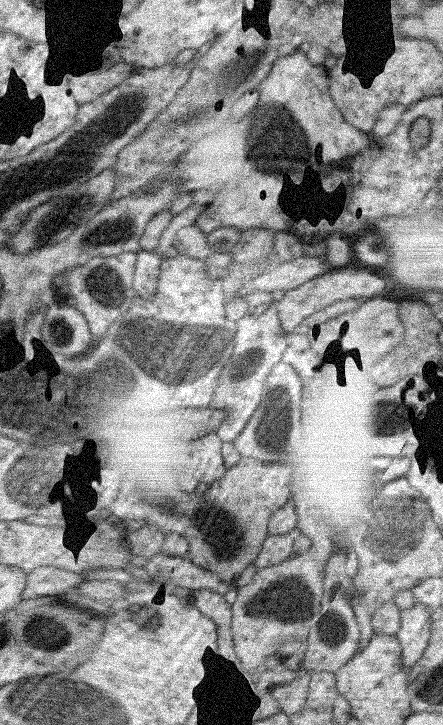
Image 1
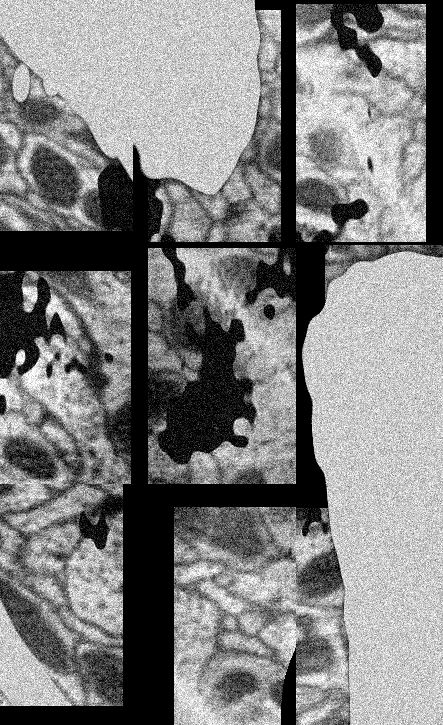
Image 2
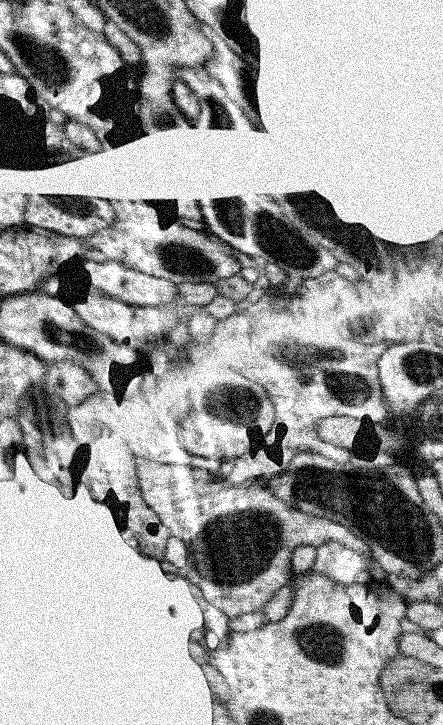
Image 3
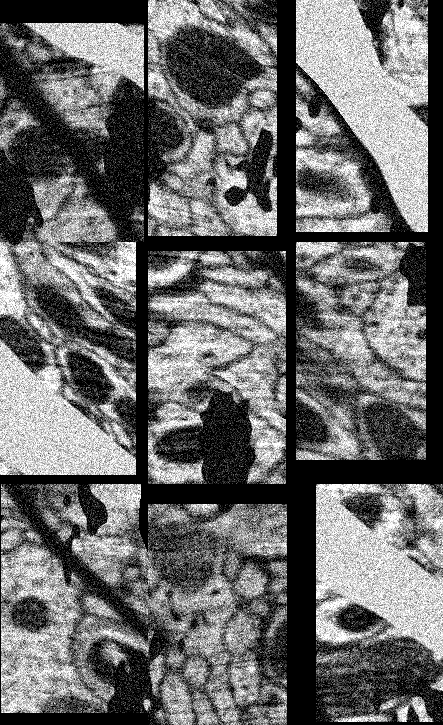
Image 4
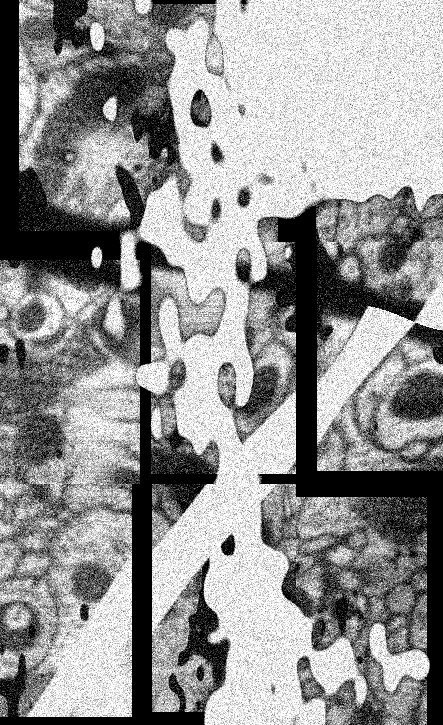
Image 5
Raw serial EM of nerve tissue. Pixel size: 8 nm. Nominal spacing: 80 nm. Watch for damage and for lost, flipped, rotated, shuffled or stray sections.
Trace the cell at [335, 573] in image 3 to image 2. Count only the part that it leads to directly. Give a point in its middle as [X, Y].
[200, 571]

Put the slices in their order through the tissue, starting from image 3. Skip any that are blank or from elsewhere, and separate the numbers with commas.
3, 2, 4, 5, 1

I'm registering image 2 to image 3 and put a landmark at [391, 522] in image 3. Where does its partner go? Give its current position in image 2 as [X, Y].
[231, 532]

